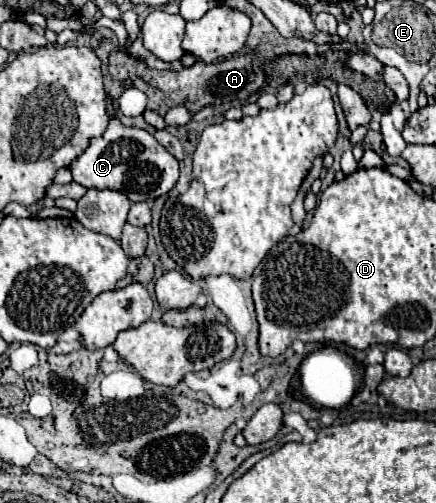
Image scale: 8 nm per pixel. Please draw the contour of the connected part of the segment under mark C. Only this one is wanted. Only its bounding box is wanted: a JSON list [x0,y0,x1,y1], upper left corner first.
[70,96,178,202]

